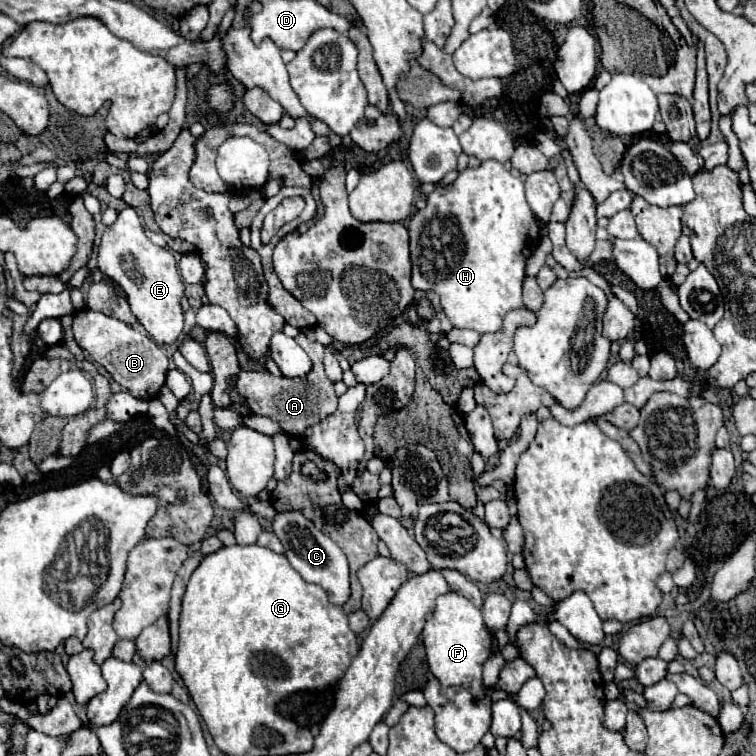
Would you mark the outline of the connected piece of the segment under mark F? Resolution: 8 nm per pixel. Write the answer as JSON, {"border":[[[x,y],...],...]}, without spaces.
{"border":[[[447,592],[437,598],[437,608],[423,628],[423,642],[427,650],[427,664],[443,688],[465,686],[475,700],[485,696],[481,670],[487,658],[493,654],[493,634],[483,624],[483,614],[471,600],[457,592]]]}

